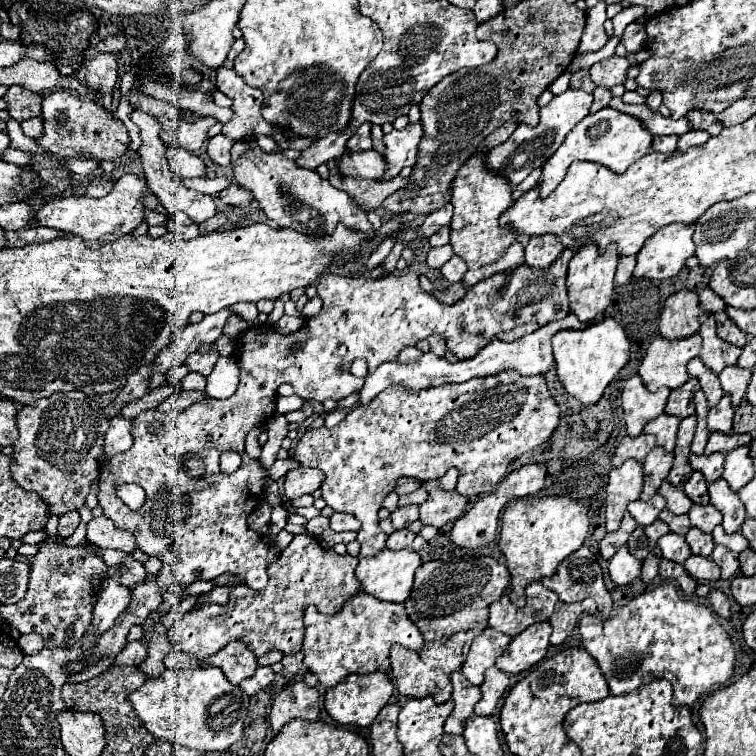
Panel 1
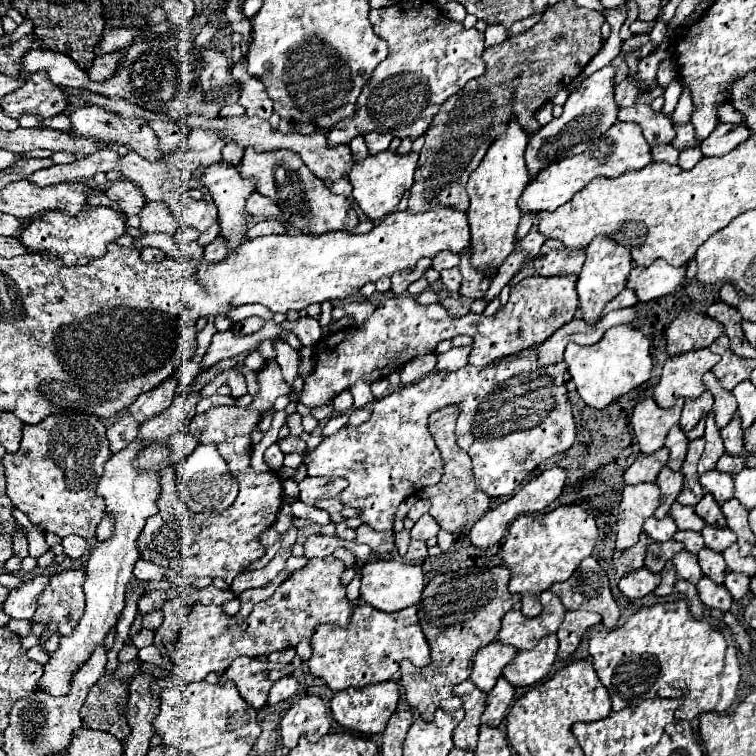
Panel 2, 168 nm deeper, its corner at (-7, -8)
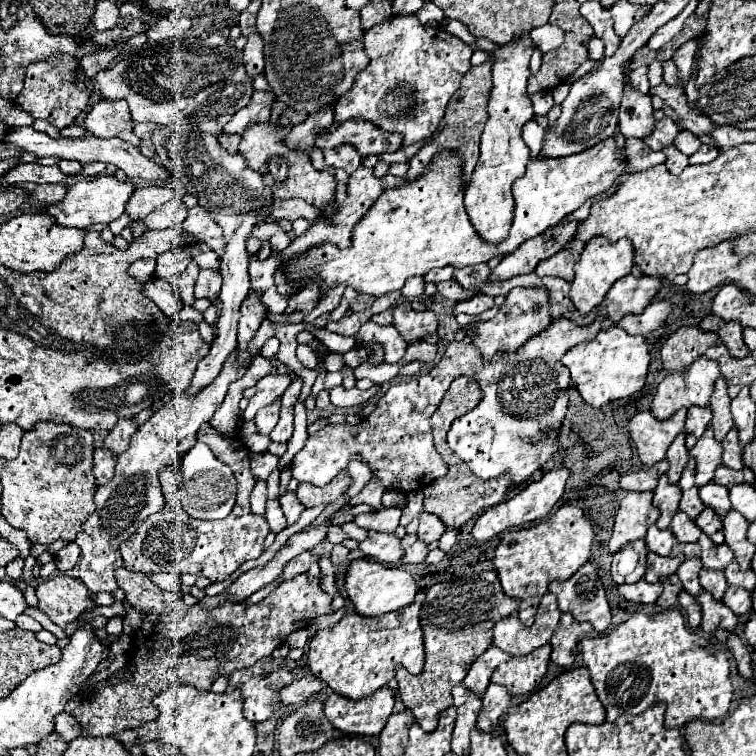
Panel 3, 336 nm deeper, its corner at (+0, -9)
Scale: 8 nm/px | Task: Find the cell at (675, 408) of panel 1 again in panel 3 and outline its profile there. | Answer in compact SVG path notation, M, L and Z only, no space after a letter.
M693 407L689 409L689 415L687 415L687 423L685 423L685 433L691 441L687 441L687 447L691 449L697 441L693 439L699 439L705 429L711 425L711 409L709 407Z

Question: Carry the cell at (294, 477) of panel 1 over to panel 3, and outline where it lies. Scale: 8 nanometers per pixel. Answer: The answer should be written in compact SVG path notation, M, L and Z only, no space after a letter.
M339 473L333 481L329 481L325 487L315 487L313 483L299 483L297 487L297 497L305 507L315 507L315 505L329 505L333 503L339 495L343 495L351 487L353 479L347 473Z

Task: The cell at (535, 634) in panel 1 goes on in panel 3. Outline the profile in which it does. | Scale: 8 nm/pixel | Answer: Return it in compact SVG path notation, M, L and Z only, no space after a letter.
M543 645L529 655L511 657L509 661L501 663L495 669L491 681L505 687L511 695L517 697L533 693L547 673L549 655L551 655L551 645Z

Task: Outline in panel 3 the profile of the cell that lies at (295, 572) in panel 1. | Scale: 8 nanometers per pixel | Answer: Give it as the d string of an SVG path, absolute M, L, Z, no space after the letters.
M125 567L115 571L115 581L131 607L143 615L143 623L133 635L123 677L117 683L105 679L89 685L85 681L79 693L65 705L65 713L81 725L81 735L87 737L115 735L153 721L155 717L149 717L155 711L153 697L161 695L163 689L169 691L169 687L193 685L199 691L207 691L217 677L229 677L237 669L251 667L253 661L271 655L277 645L285 643L295 629L307 627L309 619L331 613L333 601L333 597L321 589L319 579L309 583L305 573L281 583L261 603L245 607L239 617L237 603L225 603L215 609L201 609L199 605L187 607L183 593L163 591L155 587L145 573L131 573Z

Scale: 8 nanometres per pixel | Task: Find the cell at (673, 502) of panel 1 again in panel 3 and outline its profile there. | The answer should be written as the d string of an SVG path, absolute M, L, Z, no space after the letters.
M681 511L673 517L671 531L675 533L679 543L695 543L701 537L701 529L697 529L695 521L689 521L689 517L685 517L685 513Z

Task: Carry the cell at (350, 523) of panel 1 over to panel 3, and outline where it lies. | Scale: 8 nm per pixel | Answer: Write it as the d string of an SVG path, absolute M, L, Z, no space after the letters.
M369 531L367 539L361 541L359 549L379 561L379 563L387 563L387 565L395 565L403 559L405 551L401 547L401 539L395 535L395 533L377 533L377 531Z

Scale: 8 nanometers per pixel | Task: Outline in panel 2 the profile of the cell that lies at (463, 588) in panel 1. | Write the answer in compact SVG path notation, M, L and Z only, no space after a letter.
M494 566L436 574L424 588L418 604L418 618L432 650L432 662L424 668L414 666L410 660L400 662L400 682L406 692L406 702L416 708L424 720L432 720L436 708L462 708L462 700L454 694L454 686L472 674L476 652L496 640L502 616L518 602L518 594L510 594L508 582L510 570L506 566Z

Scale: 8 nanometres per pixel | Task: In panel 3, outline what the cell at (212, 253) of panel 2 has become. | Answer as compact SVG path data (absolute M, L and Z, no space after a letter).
M201 271L195 283L195 297L197 299L217 299L221 291L221 277L213 271Z

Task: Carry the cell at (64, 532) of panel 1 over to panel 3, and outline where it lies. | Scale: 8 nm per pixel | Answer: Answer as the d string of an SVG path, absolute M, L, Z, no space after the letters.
M69 543L69 545L63 547L59 553L55 553L55 565L57 565L57 569L59 569L59 571L69 571L69 569L73 569L73 567L77 565L77 561L79 561L79 555L81 555L79 547L77 547L75 543Z

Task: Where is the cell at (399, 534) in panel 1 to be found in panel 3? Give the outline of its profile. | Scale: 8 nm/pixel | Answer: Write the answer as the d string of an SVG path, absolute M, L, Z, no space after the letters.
M417 541L415 545L411 545L407 551L405 551L405 557L403 557L403 563L423 563L427 559L427 553L429 553L429 547L421 541Z

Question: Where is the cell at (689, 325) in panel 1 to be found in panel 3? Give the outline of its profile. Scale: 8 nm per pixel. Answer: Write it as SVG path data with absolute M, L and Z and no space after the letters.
M683 327L673 333L661 347L661 361L669 373L679 373L687 369L693 361L703 357L703 353L717 345L719 337L715 333L701 331L699 327Z

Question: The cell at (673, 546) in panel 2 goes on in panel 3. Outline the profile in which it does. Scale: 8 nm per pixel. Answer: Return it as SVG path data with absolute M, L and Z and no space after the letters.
M649 553L647 555L647 573L645 573L645 581L647 583L663 583L665 577L677 573L681 565L681 557L661 557L657 553Z

